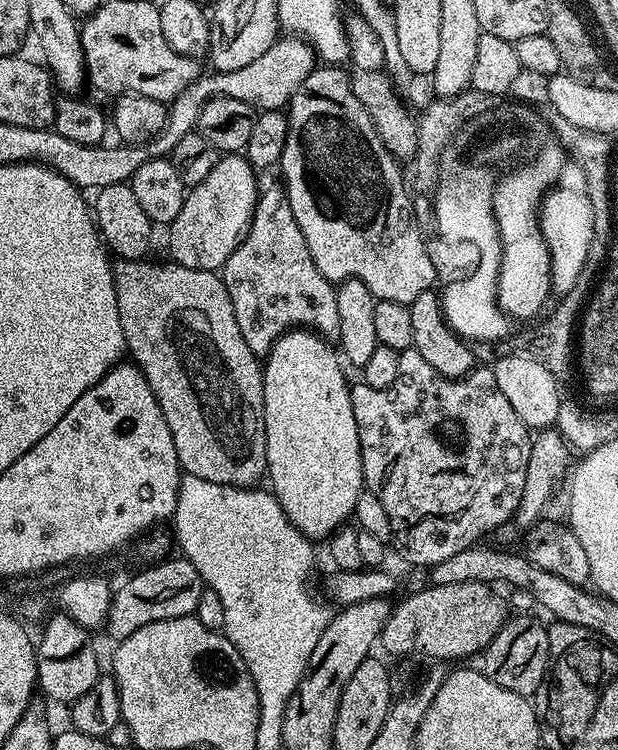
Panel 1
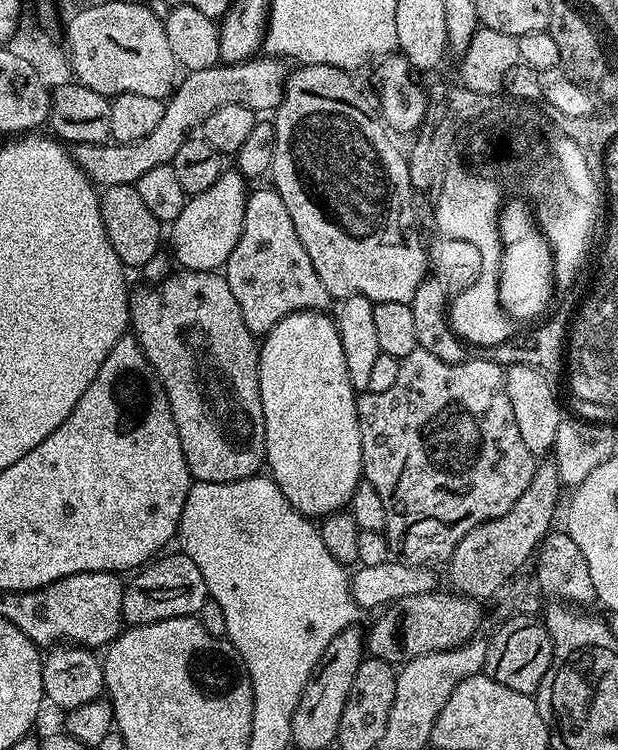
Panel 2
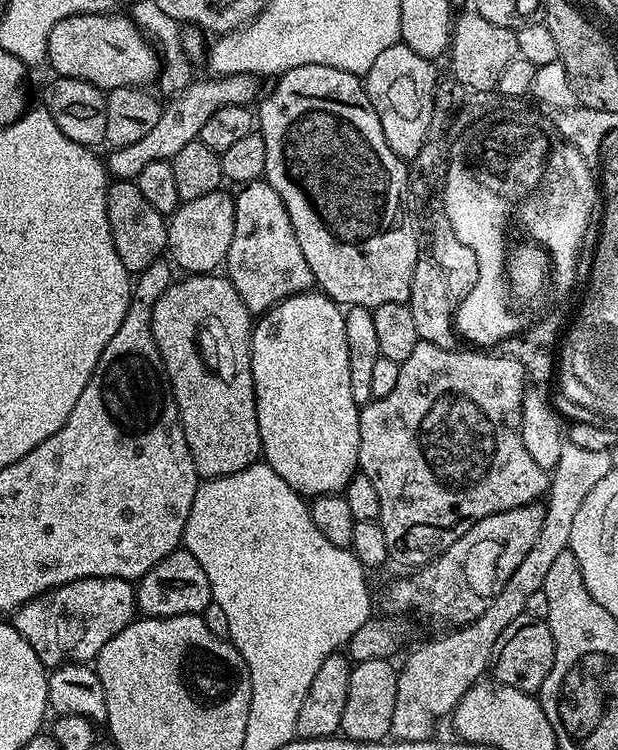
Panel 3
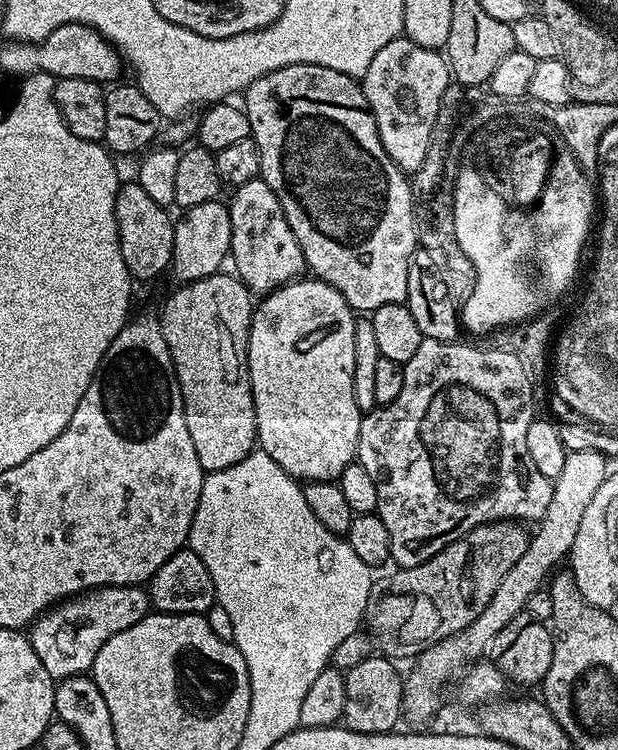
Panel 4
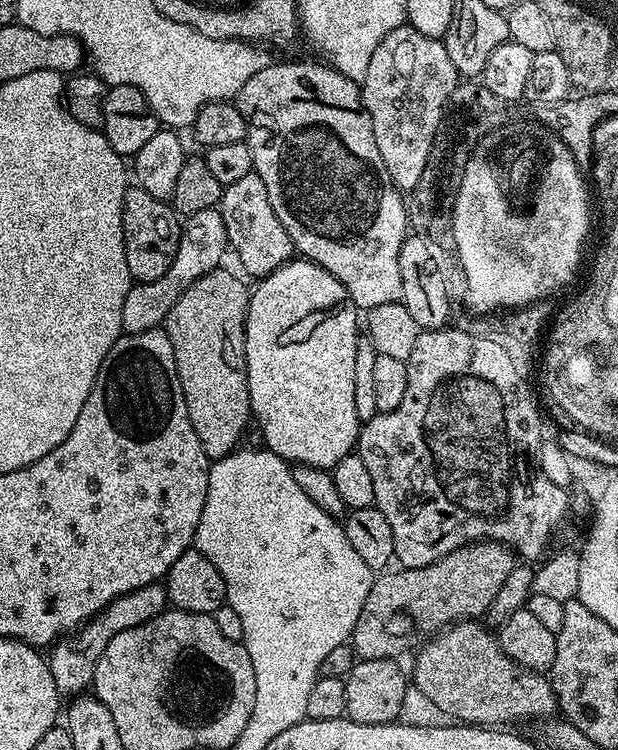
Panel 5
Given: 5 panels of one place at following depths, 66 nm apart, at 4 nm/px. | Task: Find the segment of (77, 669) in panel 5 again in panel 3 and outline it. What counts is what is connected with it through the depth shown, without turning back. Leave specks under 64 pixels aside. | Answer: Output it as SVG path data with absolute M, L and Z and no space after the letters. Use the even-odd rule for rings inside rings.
M113 576L82 578L51 588L11 613L10 623L30 642L34 654L51 670L63 664L88 664L126 626L137 619L136 590L131 580Z

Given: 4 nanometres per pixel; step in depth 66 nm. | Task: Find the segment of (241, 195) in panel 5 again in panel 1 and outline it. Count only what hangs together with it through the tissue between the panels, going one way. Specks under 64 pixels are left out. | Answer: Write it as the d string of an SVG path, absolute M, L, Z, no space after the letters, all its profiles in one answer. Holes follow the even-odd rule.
M283 187L268 188L256 197L256 209L252 215L252 225L246 238L226 258L222 269L222 279L230 294L230 302L234 306L234 318L238 318L238 330L242 330L242 338L246 338L246 346L258 358L267 357L272 345L286 332L307 326L311 331L332 338L340 331L338 326L338 298L333 281L327 280L314 266L314 258L310 258L310 246L306 246L306 238L302 238L302 230L298 230L298 222L294 222L294 210L290 210L290 202Z

